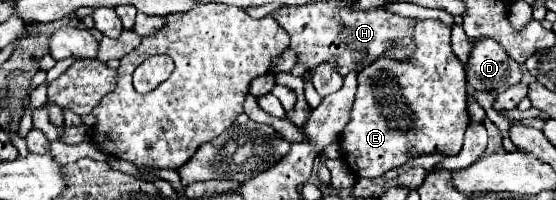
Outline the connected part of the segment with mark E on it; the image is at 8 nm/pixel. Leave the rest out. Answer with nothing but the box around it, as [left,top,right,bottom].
[340,20,470,178]

